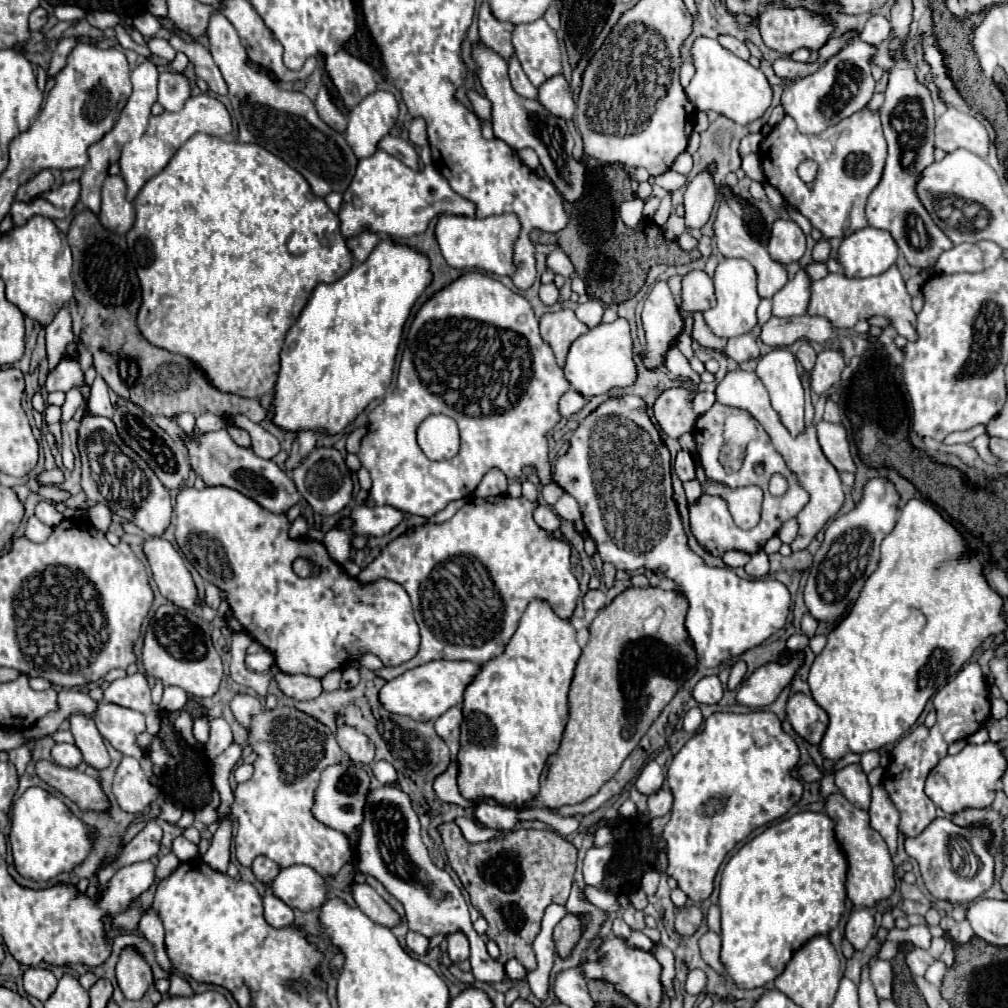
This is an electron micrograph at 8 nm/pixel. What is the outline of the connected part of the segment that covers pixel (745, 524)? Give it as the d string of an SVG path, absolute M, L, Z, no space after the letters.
M700 464L696 466L696 476L702 484L702 490L708 494L718 494L728 502L728 508L732 512L732 518L736 522L736 526L748 530L754 524L758 524L758 512L762 510L762 490L754 488L754 486L744 486L744 488L724 488L720 484L708 482L704 476L704 470L700 468Z

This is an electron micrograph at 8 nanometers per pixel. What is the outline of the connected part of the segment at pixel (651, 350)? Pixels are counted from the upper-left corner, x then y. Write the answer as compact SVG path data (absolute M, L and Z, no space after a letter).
M662 280L658 282L644 302L642 324L646 332L646 366L656 368L664 362L664 356L676 336L682 332L682 316L678 312L672 290Z

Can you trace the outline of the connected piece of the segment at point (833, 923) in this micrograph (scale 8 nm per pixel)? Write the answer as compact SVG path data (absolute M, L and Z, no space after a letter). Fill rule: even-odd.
M798 812L792 818L766 828L762 834L758 834L756 838L746 842L728 860L728 864L722 872L722 882L720 882L720 912L722 912L722 952L720 952L720 958L724 962L726 974L732 976L732 980L738 988L758 988L758 986L766 986L766 984L774 982L784 972L786 964L794 956L794 950L802 948L814 936L830 934L838 926L838 922L844 914L844 902L846 902L846 884L844 884L846 882L846 870L848 870L848 860L846 860L846 854L842 852L840 842L836 840L834 822L826 814L820 814L820 812Z

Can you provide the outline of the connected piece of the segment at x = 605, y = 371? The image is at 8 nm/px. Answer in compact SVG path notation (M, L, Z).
M616 318L610 324L598 324L596 328L588 330L584 336L574 340L566 358L564 376L584 396L606 394L614 388L632 386L638 378L638 372L634 362L634 344L628 320Z

